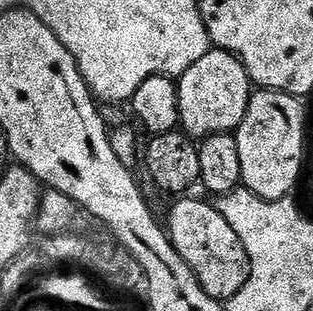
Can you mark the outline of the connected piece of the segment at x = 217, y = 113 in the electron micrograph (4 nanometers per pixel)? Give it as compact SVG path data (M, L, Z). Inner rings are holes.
M216 49L199 57L199 61L195 61L187 73L179 76L176 85L179 93L180 130L197 141L209 135L236 132L247 113L249 96L255 90L243 61L230 51Z

